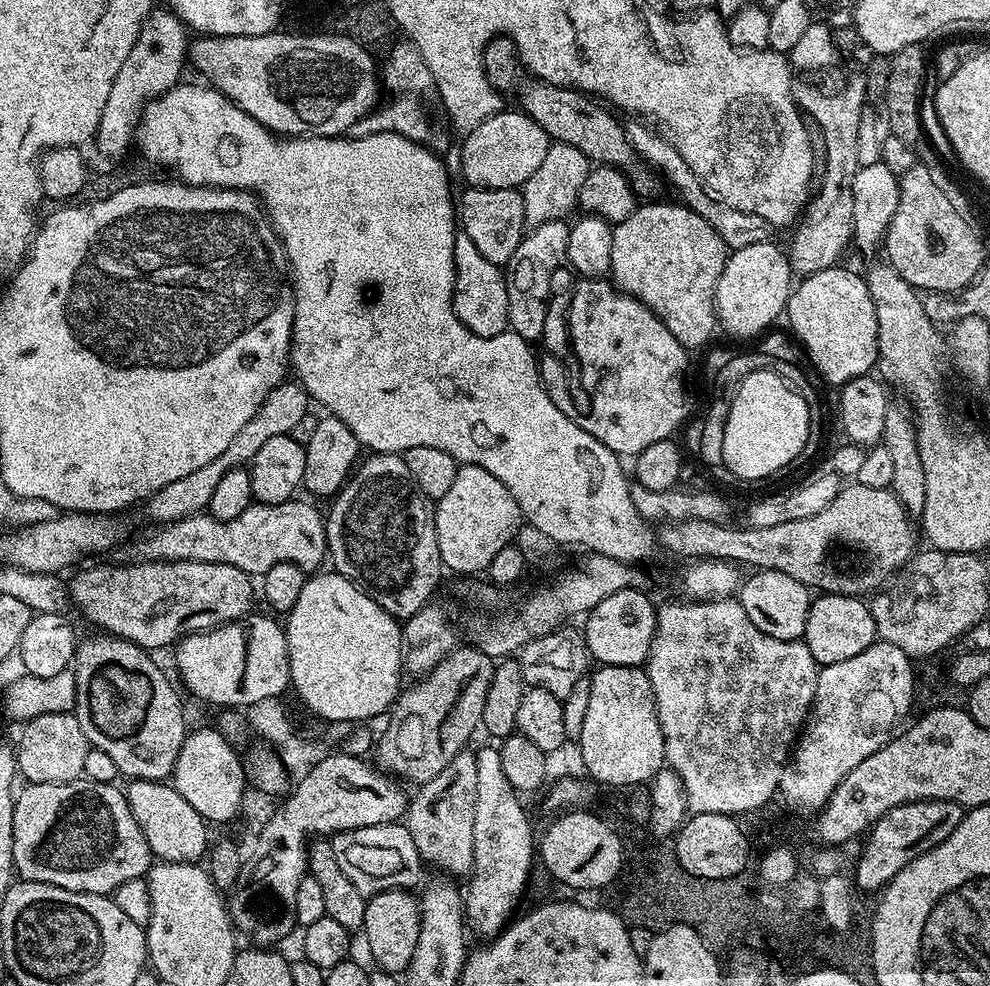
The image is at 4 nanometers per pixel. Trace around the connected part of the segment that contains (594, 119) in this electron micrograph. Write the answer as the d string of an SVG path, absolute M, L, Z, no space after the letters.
M495 36L484 51L484 73L489 82L501 94L516 96L519 111L527 112L542 130L546 130L549 141L566 146L574 146L586 154L589 162L600 166L626 170L628 181L632 184L637 197L656 198L662 189L659 175L644 160L638 158L637 152L628 143L625 125L619 124L607 107L601 106L593 97L577 92L575 88L563 88L537 80L520 62L516 55L514 42L508 36Z

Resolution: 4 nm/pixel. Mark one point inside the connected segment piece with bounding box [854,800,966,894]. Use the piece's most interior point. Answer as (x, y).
(907, 831)

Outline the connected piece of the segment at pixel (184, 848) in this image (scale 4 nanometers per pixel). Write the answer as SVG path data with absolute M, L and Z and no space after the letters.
M129 779L127 784L130 814L134 814L157 861L166 864L195 864L209 851L209 825L202 818L202 814L198 814L198 810L194 810L194 806L190 806L190 802L186 802L186 798L182 798L182 794L178 794L178 790L171 783Z

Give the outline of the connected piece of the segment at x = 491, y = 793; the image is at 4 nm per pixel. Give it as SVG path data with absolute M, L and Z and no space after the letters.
M499 747L475 749L478 766L478 794L474 798L474 858L468 892L463 893L464 915L469 929L484 938L495 938L508 927L513 919L512 911L528 884L534 860L534 836L532 824L524 813L521 797L510 786L502 770L502 754Z

